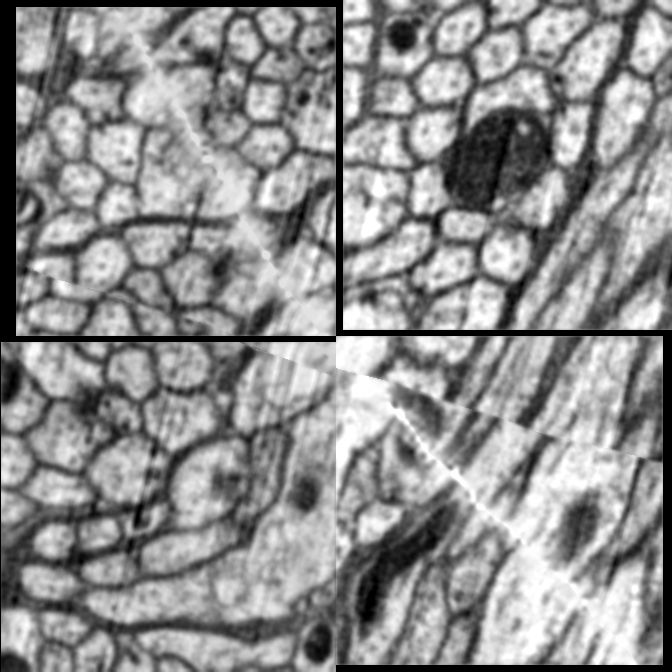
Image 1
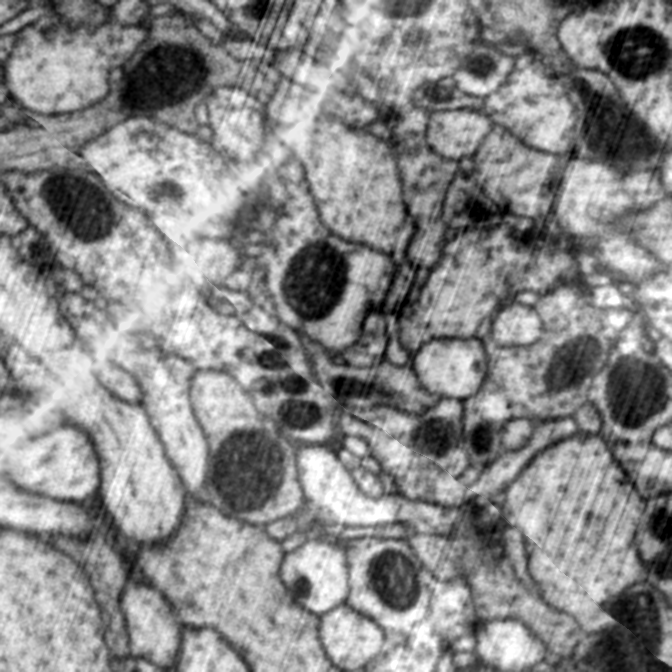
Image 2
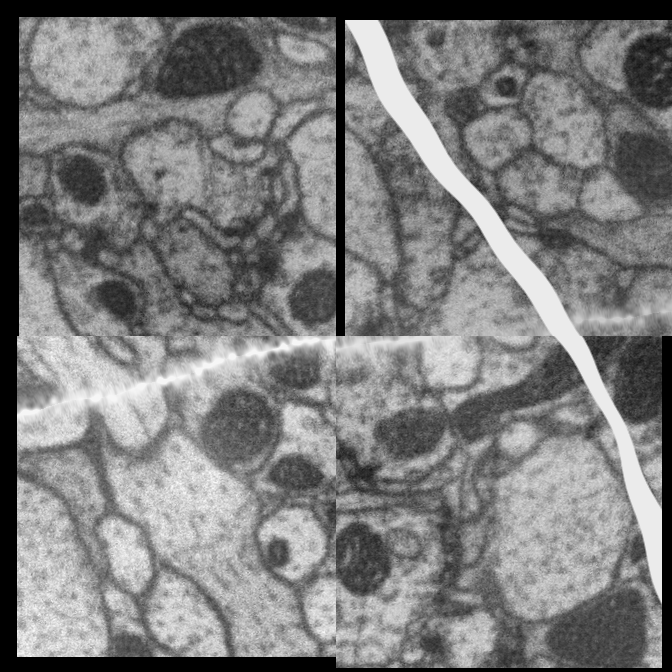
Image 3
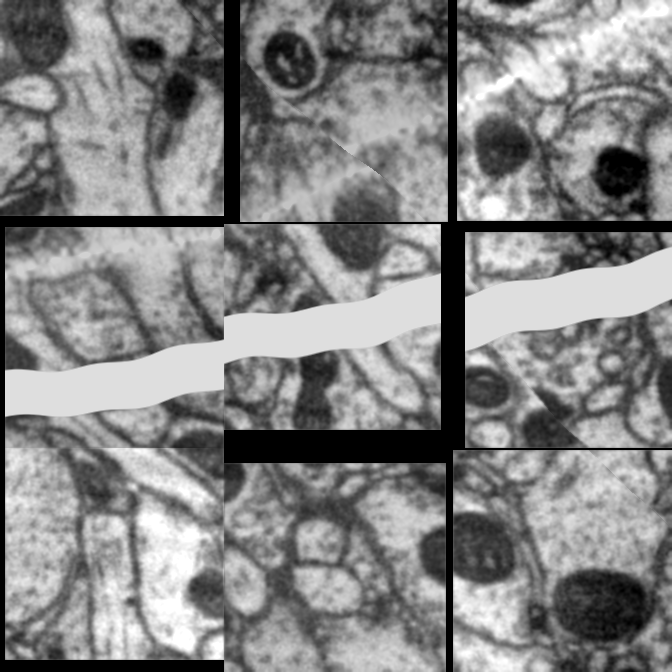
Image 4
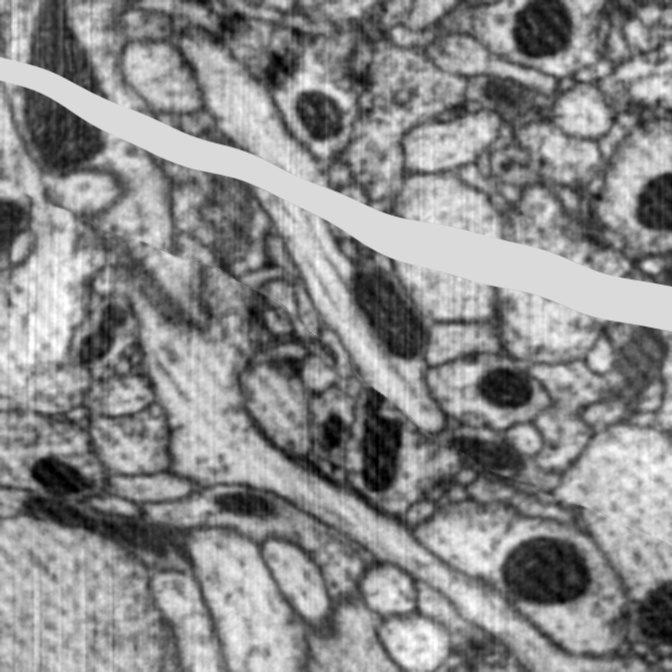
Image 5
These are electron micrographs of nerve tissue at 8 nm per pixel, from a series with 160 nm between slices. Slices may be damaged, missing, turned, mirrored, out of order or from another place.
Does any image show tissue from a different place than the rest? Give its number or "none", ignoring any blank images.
1

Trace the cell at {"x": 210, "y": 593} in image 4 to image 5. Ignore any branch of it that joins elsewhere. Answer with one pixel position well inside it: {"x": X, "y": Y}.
{"x": 264, "y": 638}

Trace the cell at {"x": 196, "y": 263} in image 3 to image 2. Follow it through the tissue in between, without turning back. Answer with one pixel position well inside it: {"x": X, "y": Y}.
{"x": 210, "y": 264}

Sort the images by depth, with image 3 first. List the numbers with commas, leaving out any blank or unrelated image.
3, 2, 5, 4

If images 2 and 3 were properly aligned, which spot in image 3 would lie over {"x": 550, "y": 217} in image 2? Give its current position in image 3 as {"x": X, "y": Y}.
{"x": 576, "y": 226}

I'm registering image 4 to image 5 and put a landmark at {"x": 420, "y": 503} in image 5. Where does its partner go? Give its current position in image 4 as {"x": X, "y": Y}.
{"x": 349, "y": 475}

